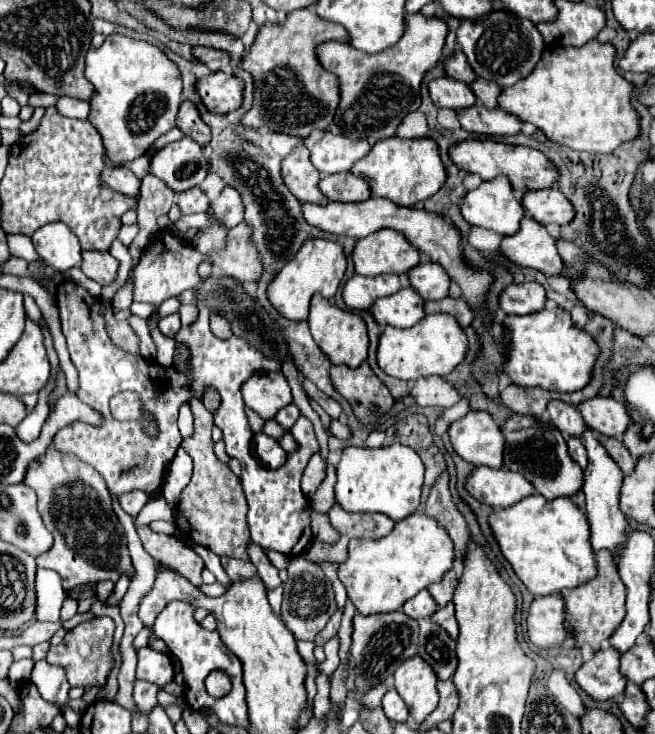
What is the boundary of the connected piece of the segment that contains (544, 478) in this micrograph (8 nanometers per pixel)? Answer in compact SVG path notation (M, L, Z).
M515 412L501 424L501 432L505 436L503 466L525 476L541 496L553 500L559 496L573 496L577 490L581 490L583 470L569 458L565 438L551 422L537 420L529 414L521 416Z

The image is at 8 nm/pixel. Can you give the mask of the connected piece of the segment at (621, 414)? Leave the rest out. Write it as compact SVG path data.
M595 396L591 400L581 402L577 410L589 428L617 440L623 436L625 428L631 424L627 406L623 402L617 402L615 398Z

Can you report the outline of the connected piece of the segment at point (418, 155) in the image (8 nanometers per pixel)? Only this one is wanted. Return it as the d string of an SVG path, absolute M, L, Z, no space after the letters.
M397 136L375 142L371 152L363 160L351 166L351 174L361 176L369 184L373 196L387 198L407 208L435 194L445 184L445 178L447 178L439 158L439 148L431 138L401 140Z

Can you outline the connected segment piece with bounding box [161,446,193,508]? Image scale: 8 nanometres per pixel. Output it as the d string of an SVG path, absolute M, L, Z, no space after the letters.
M179 446L177 452L175 452L175 460L171 460L171 464L169 464L167 478L165 478L165 484L163 484L163 490L161 490L169 506L173 506L173 508L177 506L179 494L189 484L191 470L193 470L193 460L187 456L183 446Z

